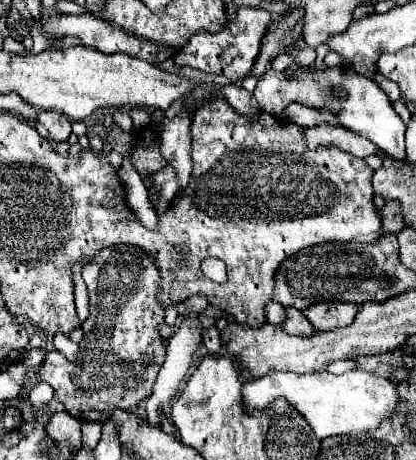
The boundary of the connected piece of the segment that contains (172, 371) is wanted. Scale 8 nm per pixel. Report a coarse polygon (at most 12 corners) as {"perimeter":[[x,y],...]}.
{"perimeter":[[186,313],[146,401],[146,421],[176,397],[202,343],[200,315]]}

